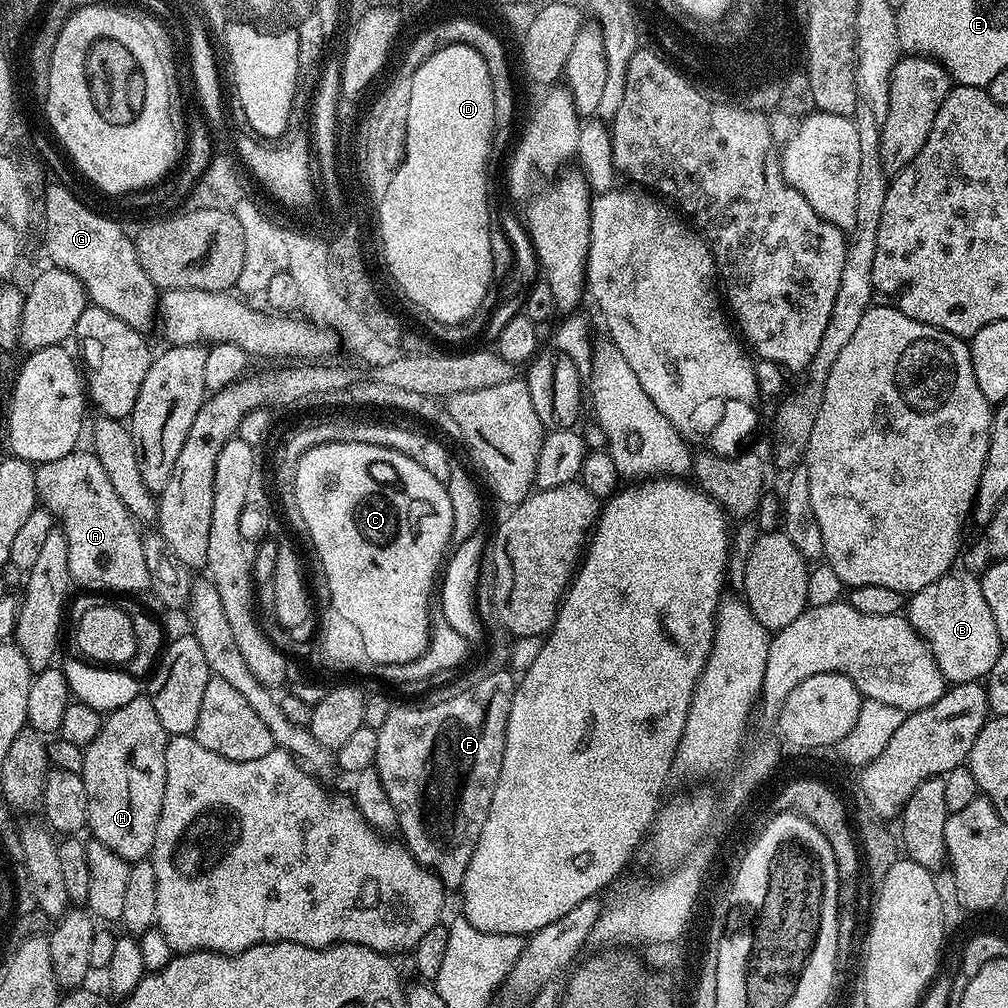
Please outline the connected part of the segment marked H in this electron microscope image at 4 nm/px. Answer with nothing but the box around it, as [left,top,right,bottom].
[82,694,169,862]

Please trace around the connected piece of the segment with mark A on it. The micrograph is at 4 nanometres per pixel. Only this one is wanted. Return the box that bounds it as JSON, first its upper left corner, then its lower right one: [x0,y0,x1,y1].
[35,450,150,594]

